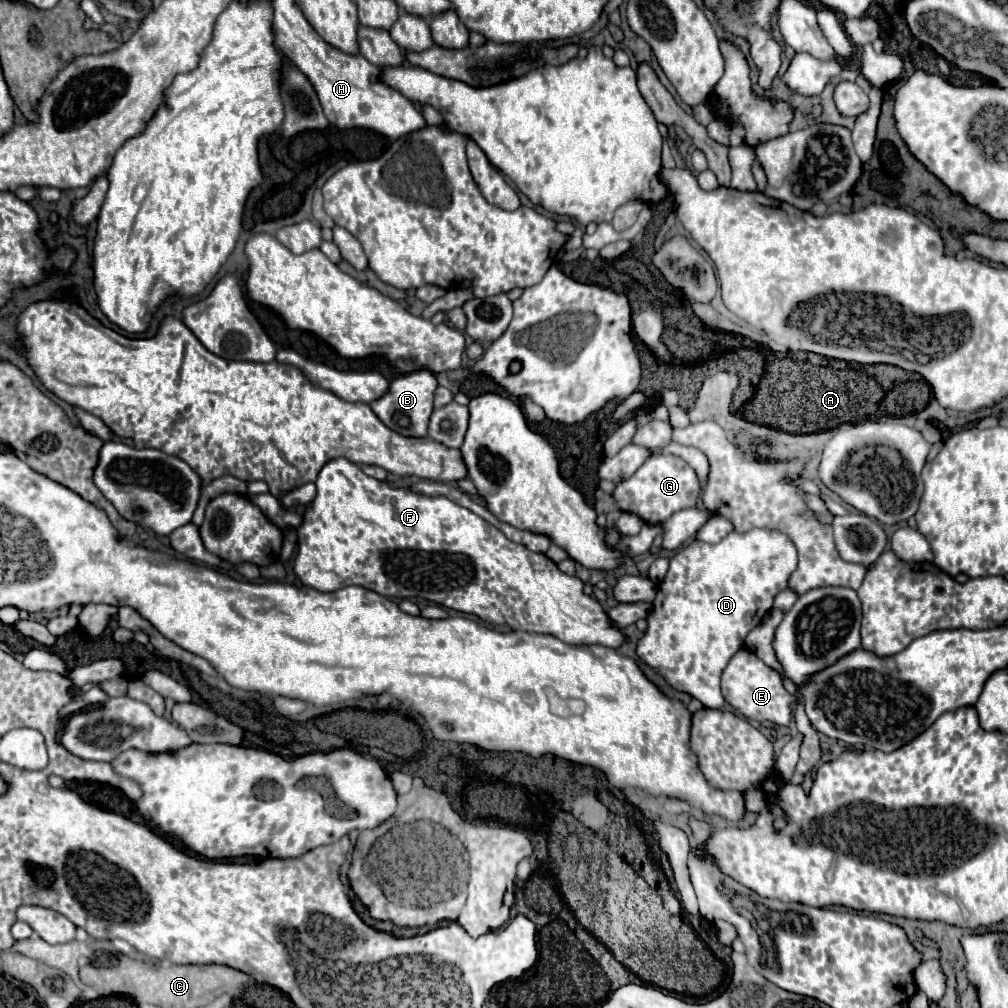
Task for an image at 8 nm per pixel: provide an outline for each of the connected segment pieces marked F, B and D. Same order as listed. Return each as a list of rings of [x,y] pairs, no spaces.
[[[336,458],[330,460],[322,472],[318,474],[316,480],[316,488],[318,494],[314,498],[312,504],[308,504],[306,514],[304,514],[304,522],[298,528],[298,556],[294,562],[294,572],[296,576],[302,580],[302,584],[318,590],[318,592],[334,592],[340,590],[344,586],[362,586],[366,590],[374,590],[382,596],[390,596],[390,598],[414,598],[414,596],[422,596],[426,600],[432,600],[440,606],[458,610],[458,612],[466,612],[466,614],[476,614],[480,620],[494,624],[494,626],[510,626],[512,630],[526,630],[526,632],[538,632],[538,634],[552,634],[556,638],[560,638],[566,644],[600,644],[606,648],[620,648],[622,642],[626,640],[622,630],[608,618],[608,614],[604,612],[604,608],[600,606],[598,600],[594,600],[592,596],[584,594],[582,590],[582,580],[578,576],[568,576],[564,572],[558,570],[558,566],[544,554],[536,554],[530,552],[526,546],[516,544],[512,540],[508,540],[498,528],[494,528],[492,524],[488,524],[486,520],[482,520],[480,516],[476,516],[474,512],[470,512],[468,508],[444,498],[444,496],[422,496],[422,494],[414,494],[406,488],[390,488],[386,482],[374,480],[370,476],[366,476],[360,466],[348,462],[346,458]]]
[[[416,370],[404,376],[394,376],[390,380],[390,386],[386,390],[384,396],[380,396],[378,400],[374,400],[370,404],[370,408],[374,410],[374,414],[394,432],[402,434],[402,436],[414,436],[414,438],[422,438],[426,436],[426,428],[428,428],[428,420],[432,416],[432,400],[434,400],[434,390],[436,390],[436,376],[430,370]]]
[[[770,528],[730,532],[718,544],[694,540],[692,544],[682,546],[670,558],[670,568],[664,580],[658,584],[654,610],[648,616],[648,632],[636,648],[640,660],[656,668],[676,690],[692,694],[706,708],[722,708],[726,702],[720,692],[722,670],[726,668],[728,660],[742,648],[746,634],[754,630],[772,608],[774,596],[788,588],[788,578],[796,566],[798,552],[792,540],[784,532]]]

